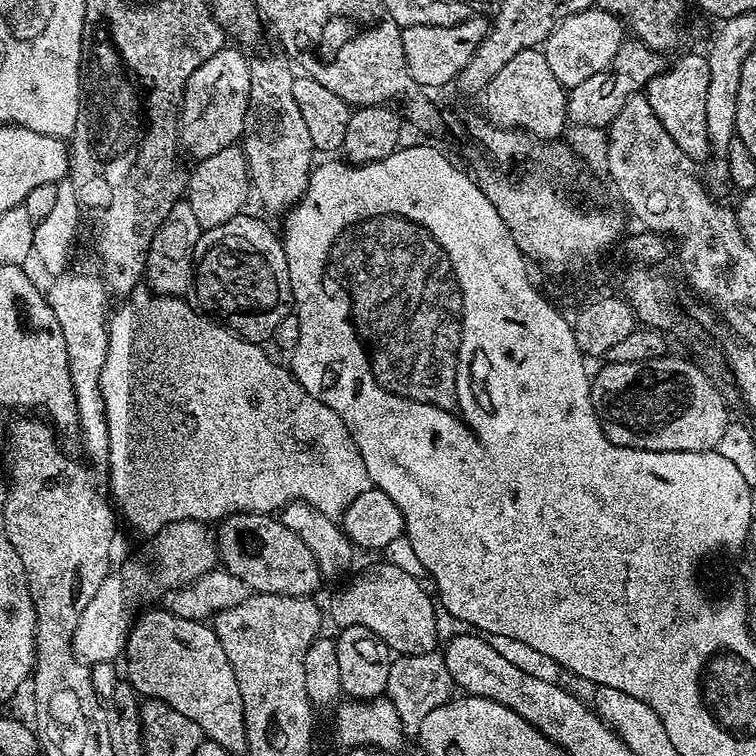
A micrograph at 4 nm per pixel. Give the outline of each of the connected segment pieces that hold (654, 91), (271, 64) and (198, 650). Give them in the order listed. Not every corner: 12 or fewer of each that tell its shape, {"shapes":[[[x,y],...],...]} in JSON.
{"shapes":[[[707,55],[684,56],[648,81],[666,134],[709,159]],[[282,54],[250,60],[240,146],[270,212],[304,196],[314,146]],[[137,615],[127,683],[230,754],[248,743],[216,631]]]}

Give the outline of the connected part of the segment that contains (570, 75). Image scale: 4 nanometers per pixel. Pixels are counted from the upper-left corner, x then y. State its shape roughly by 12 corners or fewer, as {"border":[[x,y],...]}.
{"border":[[598,6],[565,18],[542,51],[565,90],[606,71],[625,39]]}

